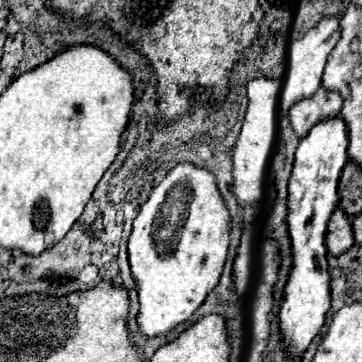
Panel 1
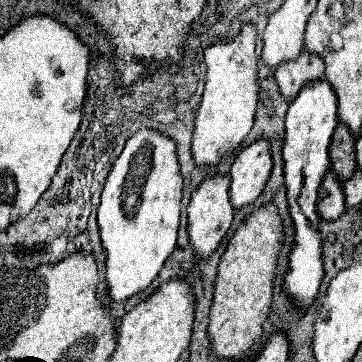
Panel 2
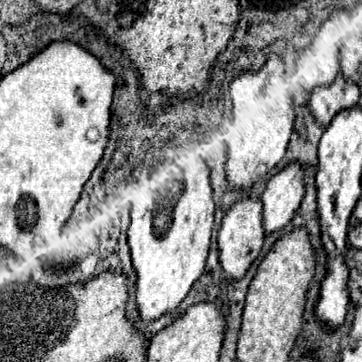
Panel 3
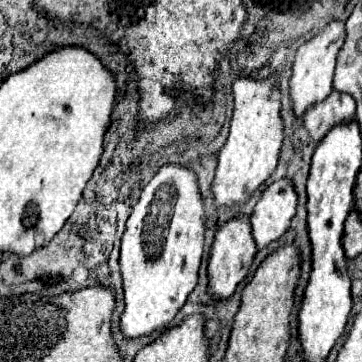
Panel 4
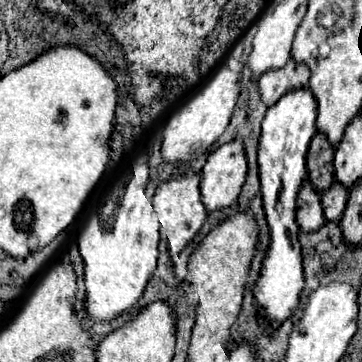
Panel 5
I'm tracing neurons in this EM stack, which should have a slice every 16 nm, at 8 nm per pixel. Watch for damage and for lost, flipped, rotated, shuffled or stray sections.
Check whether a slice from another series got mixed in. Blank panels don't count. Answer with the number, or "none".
none

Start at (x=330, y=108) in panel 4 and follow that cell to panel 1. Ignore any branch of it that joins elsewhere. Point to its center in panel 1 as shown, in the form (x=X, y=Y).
(x=305, y=114)

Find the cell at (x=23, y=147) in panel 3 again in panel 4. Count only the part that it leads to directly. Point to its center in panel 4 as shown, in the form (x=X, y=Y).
(x=44, y=132)

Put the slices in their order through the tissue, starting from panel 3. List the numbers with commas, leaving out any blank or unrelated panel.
3, 2, 5, 1, 4

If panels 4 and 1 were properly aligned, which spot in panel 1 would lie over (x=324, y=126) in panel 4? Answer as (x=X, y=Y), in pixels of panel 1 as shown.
(x=308, y=125)

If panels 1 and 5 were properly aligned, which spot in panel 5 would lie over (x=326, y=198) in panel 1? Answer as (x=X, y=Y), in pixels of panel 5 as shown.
(x=293, y=172)

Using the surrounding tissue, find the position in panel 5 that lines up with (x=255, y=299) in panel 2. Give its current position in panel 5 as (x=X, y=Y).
(x=225, y=301)

